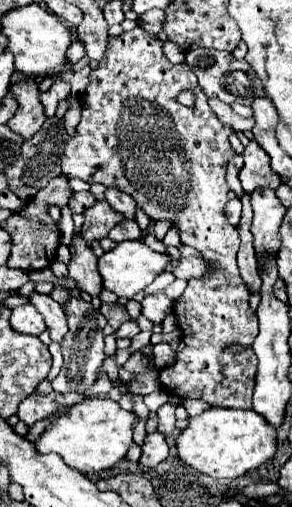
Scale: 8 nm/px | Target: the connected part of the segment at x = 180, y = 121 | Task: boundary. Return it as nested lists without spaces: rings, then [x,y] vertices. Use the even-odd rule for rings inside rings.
[[[136,27],[132,31],[126,31],[126,33],[120,33],[118,37],[108,37],[108,47],[106,47],[106,53],[102,57],[102,61],[98,63],[98,69],[90,71],[88,75],[90,79],[90,85],[86,87],[84,95],[82,95],[82,117],[80,117],[80,123],[76,125],[76,133],[68,143],[66,143],[66,149],[64,149],[64,161],[62,161],[62,173],[66,177],[78,177],[86,183],[102,183],[106,189],[110,187],[116,187],[124,193],[128,193],[136,205],[154,221],[170,221],[172,223],[172,229],[178,231],[180,235],[180,241],[184,245],[192,245],[194,249],[200,251],[202,259],[208,263],[210,271],[206,273],[206,277],[202,279],[190,279],[182,293],[182,297],[174,303],[172,307],[172,313],[176,315],[178,319],[178,327],[180,327],[180,333],[182,333],[182,343],[184,343],[184,349],[180,353],[176,353],[176,359],[172,365],[168,365],[166,369],[160,371],[160,385],[164,391],[168,391],[170,395],[174,397],[182,397],[182,399],[202,399],[206,401],[210,407],[234,407],[234,409],[252,409],[252,391],[254,391],[254,377],[256,377],[256,371],[258,371],[258,359],[256,359],[256,353],[252,349],[252,341],[254,337],[258,335],[258,317],[256,317],[256,311],[248,305],[248,299],[250,299],[250,291],[246,287],[246,283],[242,281],[240,277],[240,271],[238,271],[238,265],[236,265],[236,253],[238,253],[238,247],[240,247],[240,235],[238,235],[238,229],[232,227],[226,217],[224,217],[224,207],[228,203],[228,183],[226,183],[226,163],[232,155],[236,155],[236,151],[232,149],[230,141],[228,141],[228,135],[232,133],[232,129],[224,123],[218,121],[216,113],[210,109],[208,105],[208,97],[204,95],[204,91],[198,87],[198,81],[196,81],[196,75],[188,69],[188,65],[174,65],[170,63],[166,57],[164,57],[164,51],[162,51],[162,41],[156,37],[156,35],[150,35],[146,33],[142,27]],[[182,89],[192,89],[194,95],[196,95],[196,107],[184,107],[176,101],[176,95],[182,91]],[[230,345],[244,345],[244,351],[240,351],[238,355],[230,353],[228,347]]]

